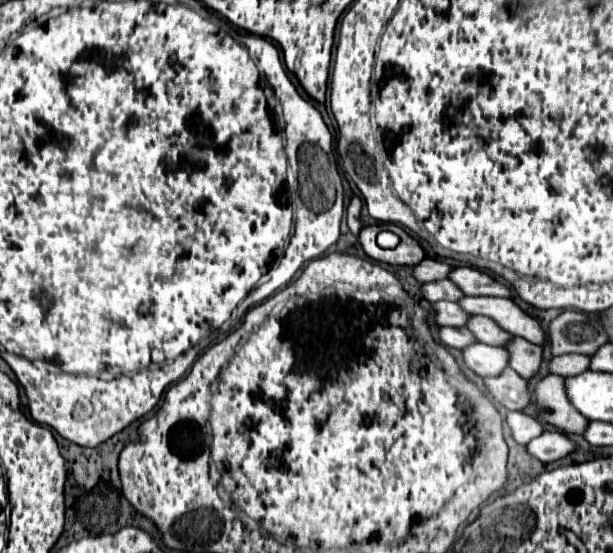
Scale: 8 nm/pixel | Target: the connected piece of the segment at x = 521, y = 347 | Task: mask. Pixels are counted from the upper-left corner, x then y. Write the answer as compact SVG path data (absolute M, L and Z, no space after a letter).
M512 338L506 348L510 352L510 368L514 368L526 380L536 376L542 362L542 346L536 346L524 338Z

